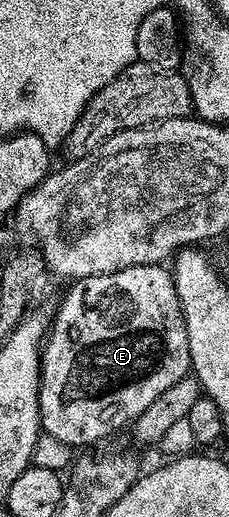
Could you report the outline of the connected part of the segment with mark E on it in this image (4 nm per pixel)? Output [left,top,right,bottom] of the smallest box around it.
[39,264,191,450]

